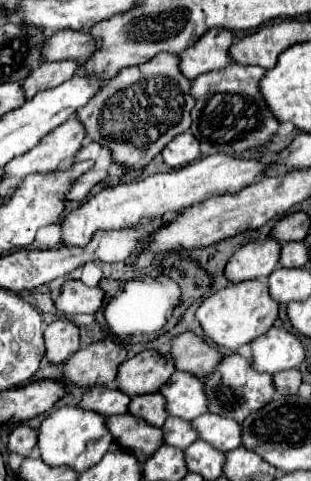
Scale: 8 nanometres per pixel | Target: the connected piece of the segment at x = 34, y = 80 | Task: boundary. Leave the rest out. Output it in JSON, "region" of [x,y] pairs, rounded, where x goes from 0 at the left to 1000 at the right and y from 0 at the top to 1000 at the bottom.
{"region":[[[151,127],[138,131],[119,148],[100,148],[100,156],[80,164],[74,173],[74,189],[80,189],[80,202],[100,206],[119,189],[138,189],[138,185],[164,185],[164,181],[183,181],[190,173],[228,164],[228,156],[241,156],[248,148],[248,131],[241,127]]]}

